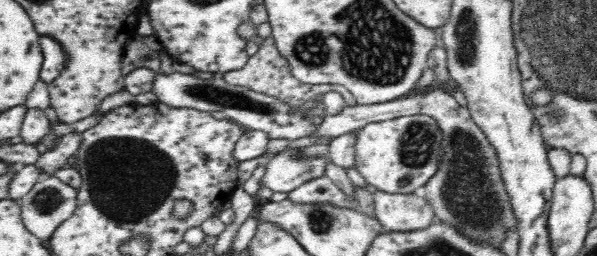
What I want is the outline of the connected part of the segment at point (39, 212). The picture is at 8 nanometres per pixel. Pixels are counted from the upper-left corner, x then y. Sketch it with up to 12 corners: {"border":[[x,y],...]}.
{"border":[[42,173],[18,201],[26,228],[49,240],[74,214],[77,189]]}

